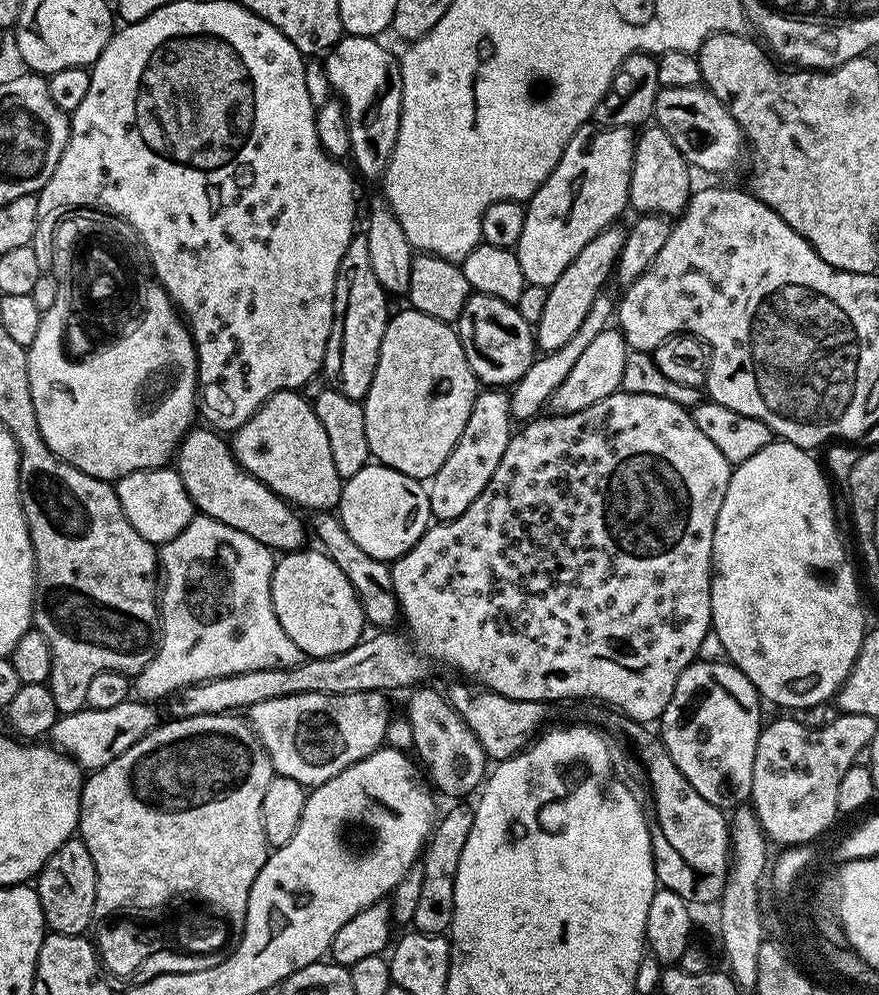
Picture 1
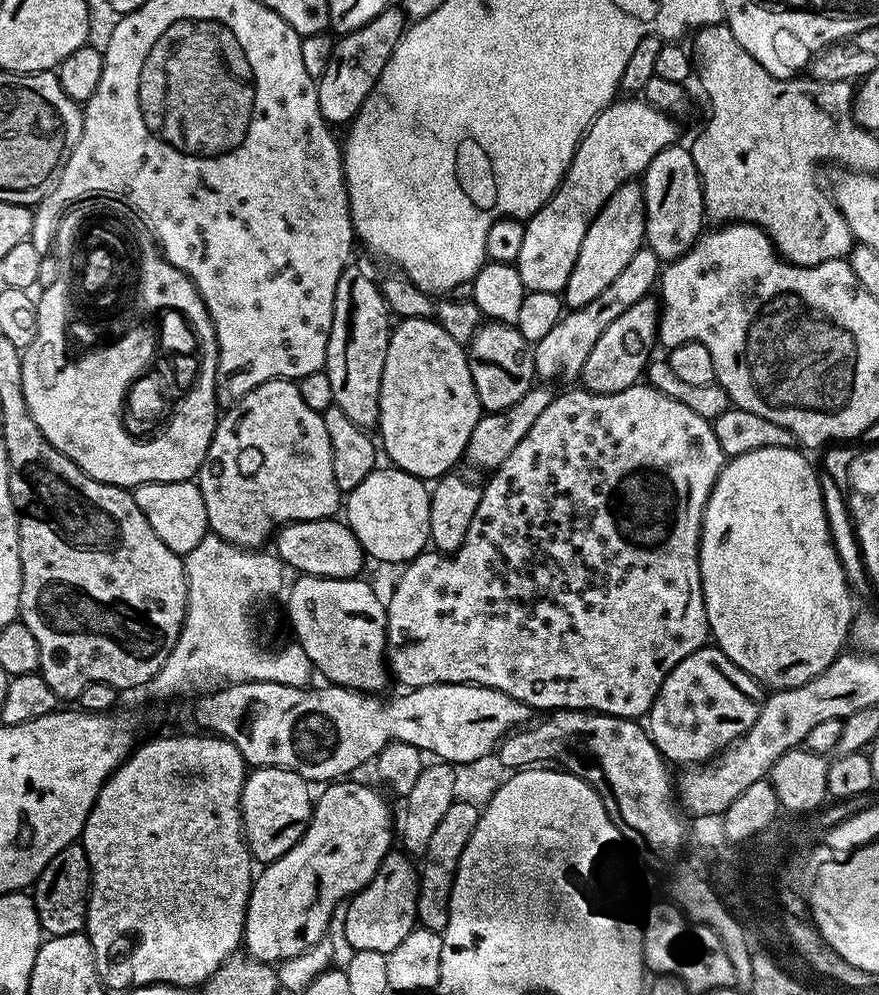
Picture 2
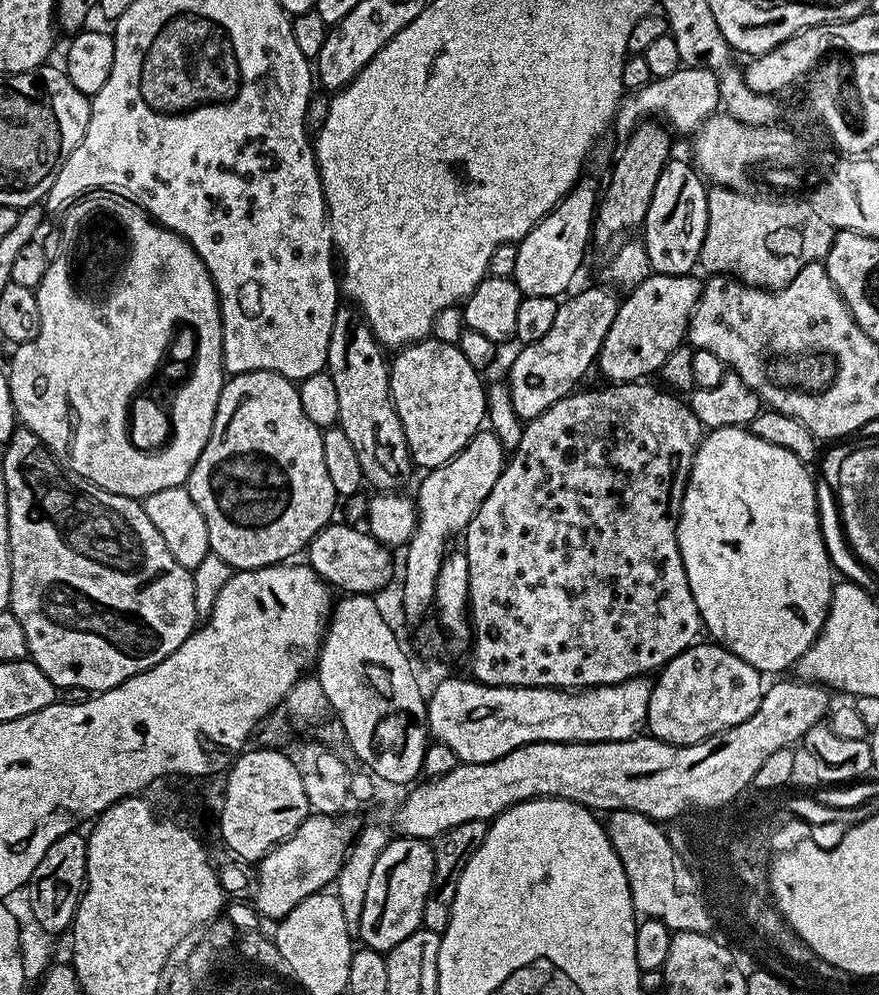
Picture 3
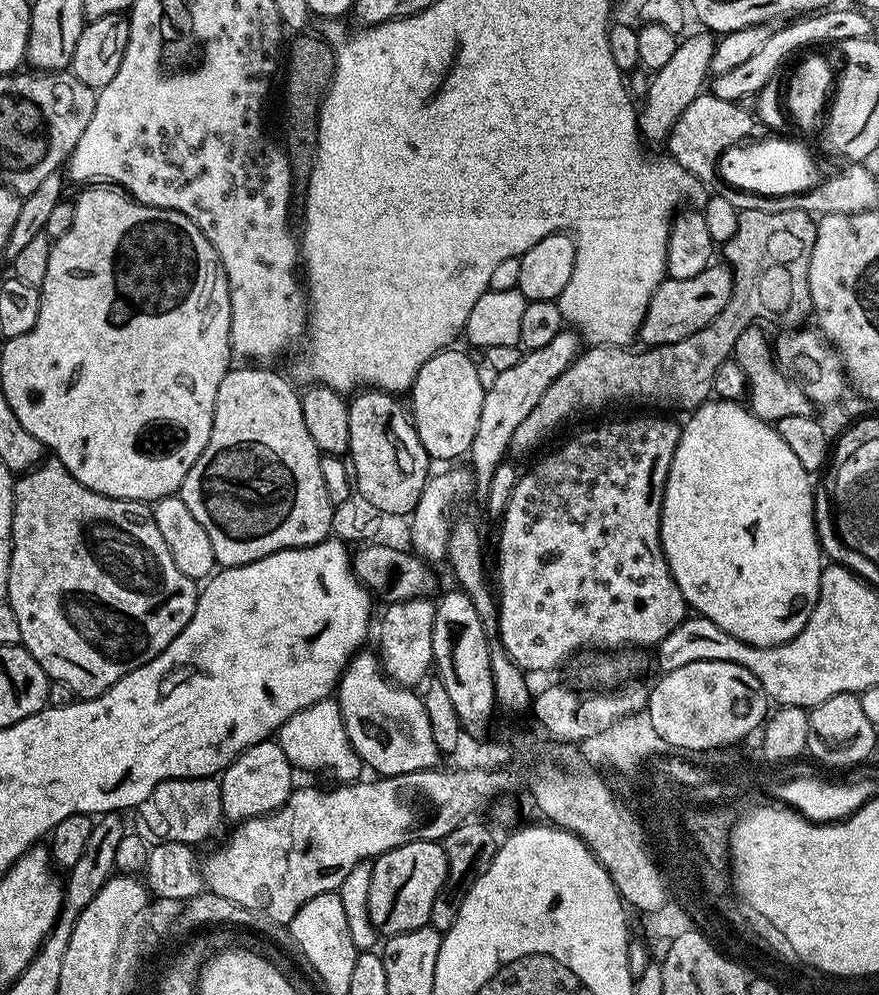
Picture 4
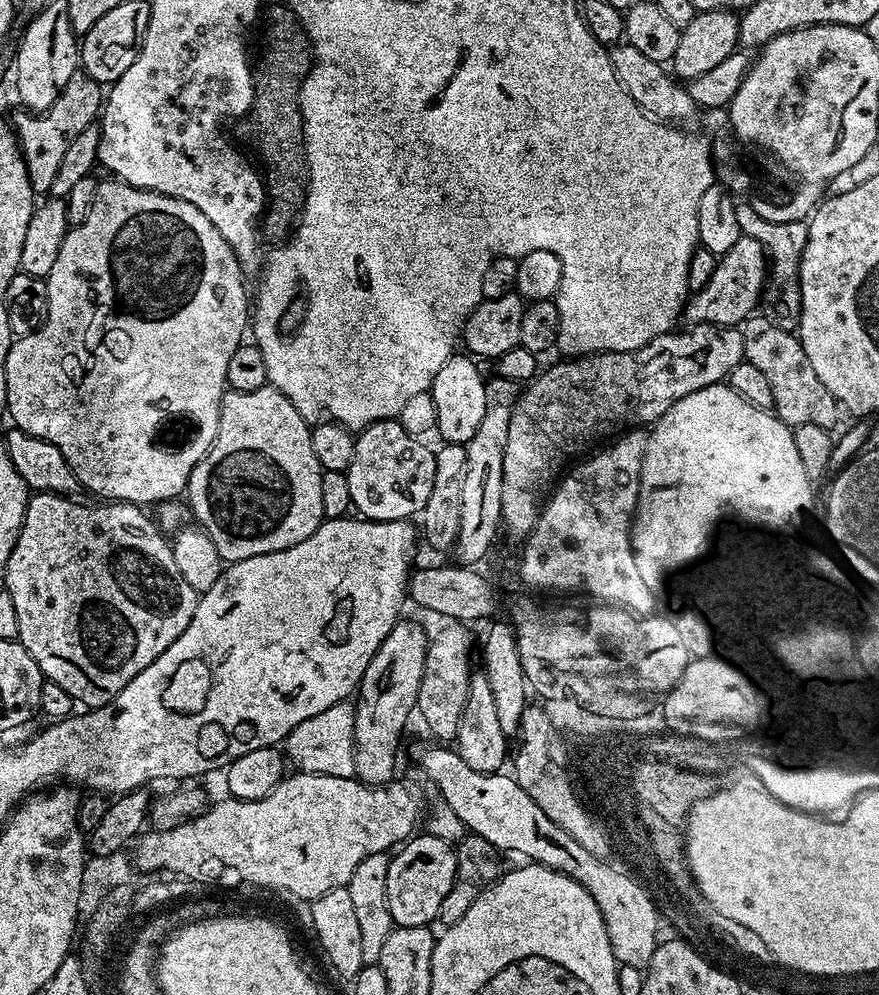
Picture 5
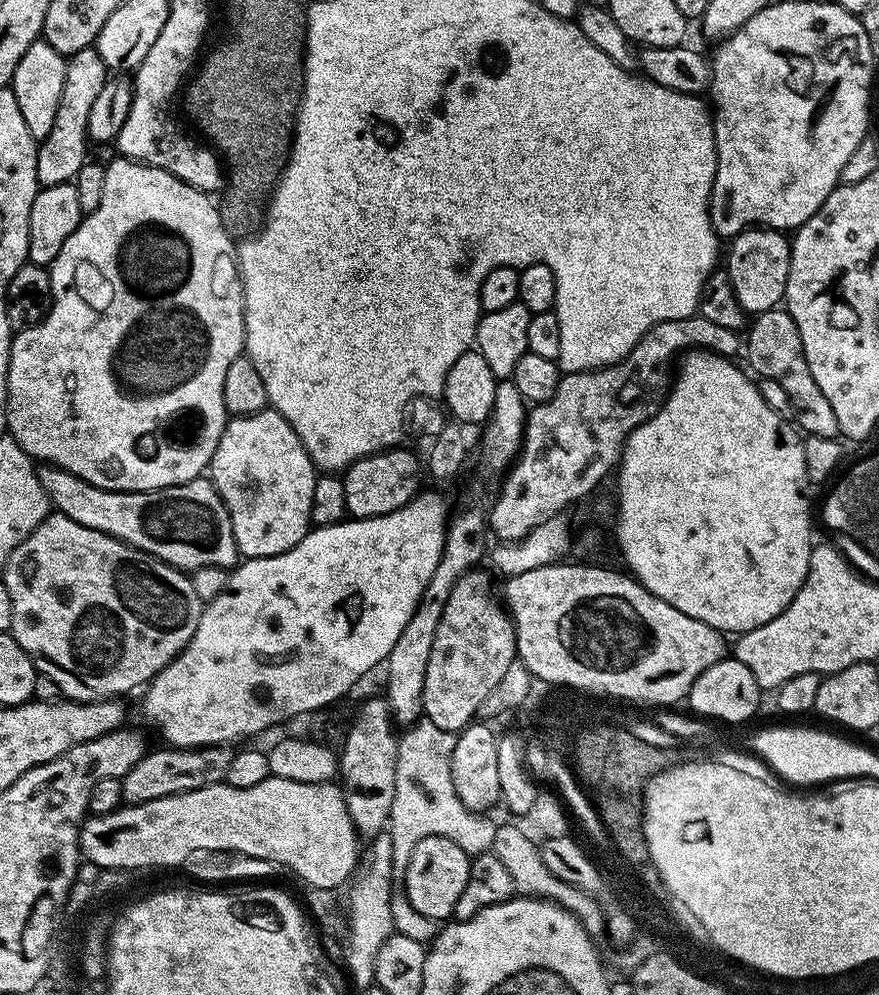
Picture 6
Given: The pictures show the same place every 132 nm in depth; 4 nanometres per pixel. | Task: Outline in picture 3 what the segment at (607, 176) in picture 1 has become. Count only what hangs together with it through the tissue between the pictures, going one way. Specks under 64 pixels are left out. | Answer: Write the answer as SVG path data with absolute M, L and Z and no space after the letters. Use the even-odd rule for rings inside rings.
M681 66L674 74L655 77L646 86L629 91L616 109L614 132L616 128L620 138L624 138L636 129L637 124L649 118L663 118L673 133L695 134L704 125L706 118L714 115L720 107L720 91L716 73L710 71L709 68ZM587 178L571 188L552 210L545 214L516 244L518 263L514 266L515 280L524 296L563 297L573 287L572 279L584 264L584 251L593 239L592 226L598 207L598 192Z

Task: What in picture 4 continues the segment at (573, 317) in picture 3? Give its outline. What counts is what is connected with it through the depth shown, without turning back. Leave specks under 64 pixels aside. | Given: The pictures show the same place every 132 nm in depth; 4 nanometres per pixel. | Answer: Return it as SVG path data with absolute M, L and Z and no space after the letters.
M561 330L558 338L554 338L547 346L541 346L533 352L525 351L520 357L518 366L511 370L502 370L491 377L490 383L484 389L482 402L482 418L478 418L478 430L474 433L474 442L470 453L470 469L475 477L475 491L487 493L490 478L494 478L494 470L501 460L509 455L514 430L526 419L526 414L538 406L538 398L546 394L550 382L558 378L576 361L582 351L582 341L575 331Z

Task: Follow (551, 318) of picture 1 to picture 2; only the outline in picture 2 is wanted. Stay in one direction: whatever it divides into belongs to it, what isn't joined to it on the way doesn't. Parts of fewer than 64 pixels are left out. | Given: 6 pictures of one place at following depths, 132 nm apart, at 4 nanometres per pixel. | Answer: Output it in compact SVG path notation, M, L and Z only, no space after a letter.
M635 179L628 180L598 210L594 222L590 222L590 230L586 230L586 238L582 238L582 247L578 249L578 258L574 258L574 270L570 270L570 278L566 282L562 299L569 309L586 306L586 302L594 302L622 270L626 270L630 258L645 247L644 231L646 230L646 214L644 213L644 185Z

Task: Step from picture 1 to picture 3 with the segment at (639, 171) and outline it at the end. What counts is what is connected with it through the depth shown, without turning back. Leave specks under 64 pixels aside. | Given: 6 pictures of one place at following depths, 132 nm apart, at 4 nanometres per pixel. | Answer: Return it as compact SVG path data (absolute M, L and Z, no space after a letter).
M669 159L662 174L658 174L658 186L654 186L654 198L650 198L650 210L646 210L642 225L649 269L662 276L689 275L700 263L702 238L706 238L708 188L687 159L676 159Z

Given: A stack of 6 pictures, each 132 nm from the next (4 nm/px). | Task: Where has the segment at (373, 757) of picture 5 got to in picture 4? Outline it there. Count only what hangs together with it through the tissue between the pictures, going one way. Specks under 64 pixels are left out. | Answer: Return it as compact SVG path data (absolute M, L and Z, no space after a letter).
M429 597L408 599L387 605L380 620L380 667L393 684L416 686L427 672L433 671L435 603Z

